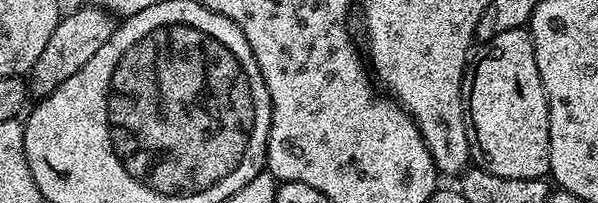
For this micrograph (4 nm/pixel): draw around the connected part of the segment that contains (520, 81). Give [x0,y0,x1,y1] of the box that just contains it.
[466,27,550,179]

